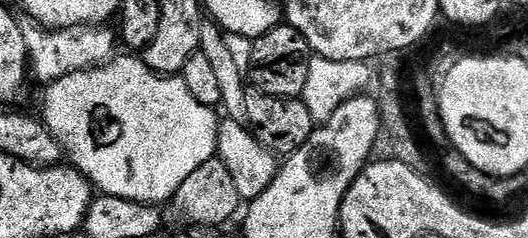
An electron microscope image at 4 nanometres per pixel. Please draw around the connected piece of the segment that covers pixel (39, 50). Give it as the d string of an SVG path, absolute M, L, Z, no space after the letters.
M37 23L22 25L22 34L26 43L26 56L28 69L42 80L49 83L60 79L64 75L72 75L76 71L95 69L98 65L105 65L107 61L113 61L120 41L105 24L80 25L77 29L47 29Z

